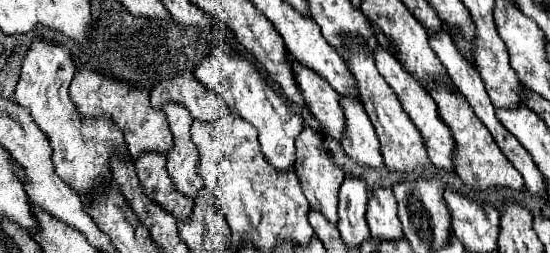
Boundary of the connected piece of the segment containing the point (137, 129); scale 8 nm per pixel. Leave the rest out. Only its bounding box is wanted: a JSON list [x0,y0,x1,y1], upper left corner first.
[70,68,172,158]

